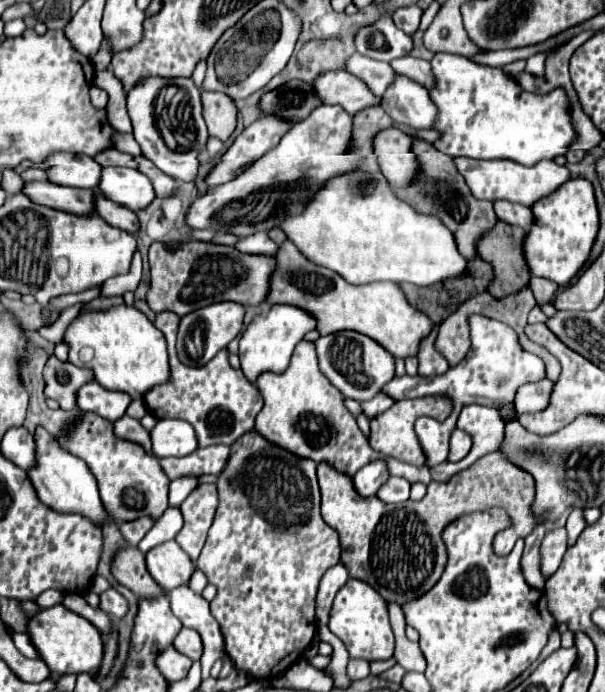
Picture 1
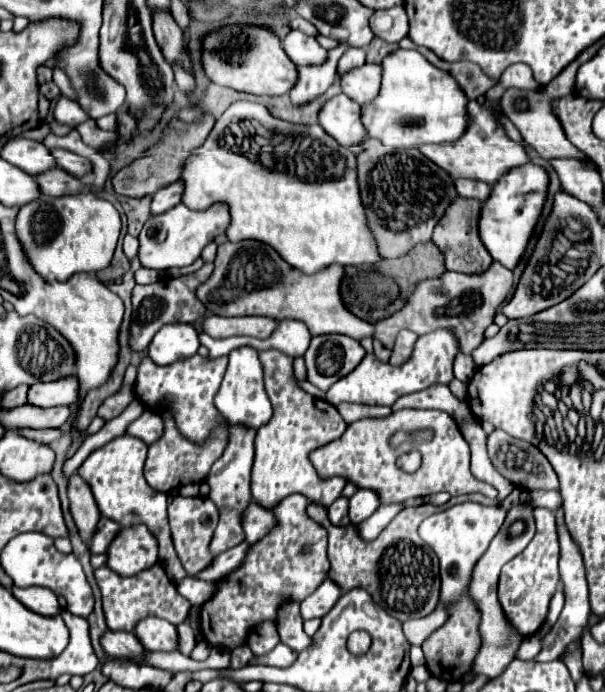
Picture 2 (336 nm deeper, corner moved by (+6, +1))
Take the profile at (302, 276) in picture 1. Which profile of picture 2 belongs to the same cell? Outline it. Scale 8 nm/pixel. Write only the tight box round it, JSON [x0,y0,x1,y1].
[197,240,373,340]

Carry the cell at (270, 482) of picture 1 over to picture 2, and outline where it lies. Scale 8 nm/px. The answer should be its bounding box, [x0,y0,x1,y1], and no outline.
[201,496,327,650]

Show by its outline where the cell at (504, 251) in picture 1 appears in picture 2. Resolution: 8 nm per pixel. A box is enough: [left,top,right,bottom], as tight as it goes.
[433,196,493,274]

